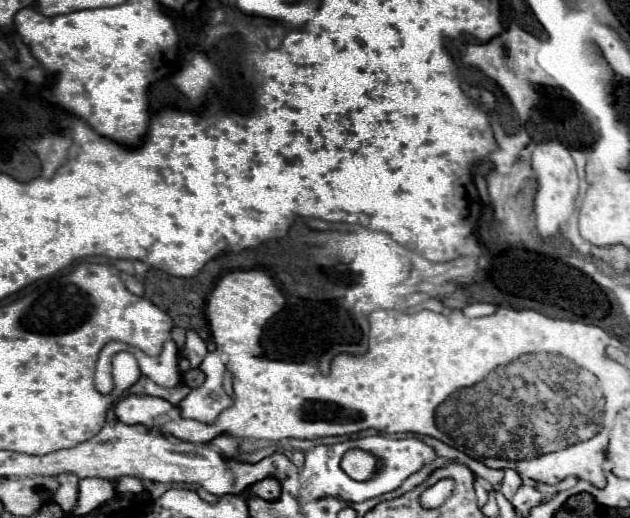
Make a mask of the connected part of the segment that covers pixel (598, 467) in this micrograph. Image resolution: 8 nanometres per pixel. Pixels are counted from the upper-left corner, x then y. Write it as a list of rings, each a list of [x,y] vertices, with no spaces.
[[[596,433],[594,437],[586,439],[586,441],[578,441],[562,451],[556,451],[556,453],[548,453],[548,455],[540,455],[536,459],[524,459],[524,461],[518,461],[516,465],[516,471],[522,475],[522,477],[530,477],[538,483],[548,483],[548,485],[554,485],[554,483],[560,483],[562,479],[566,479],[568,475],[576,475],[576,477],[582,477],[586,481],[590,481],[592,485],[596,487],[604,487],[604,471],[602,471],[602,459],[604,459],[604,449],[608,445],[608,435],[606,433]]]

